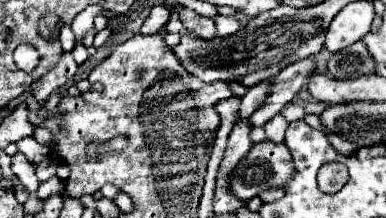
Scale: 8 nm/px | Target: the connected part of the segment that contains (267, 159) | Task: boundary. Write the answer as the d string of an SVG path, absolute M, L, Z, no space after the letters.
M269 140L255 144L249 154L237 166L231 182L231 190L241 200L259 196L269 188L283 188L293 178L295 164L285 144L273 144Z

